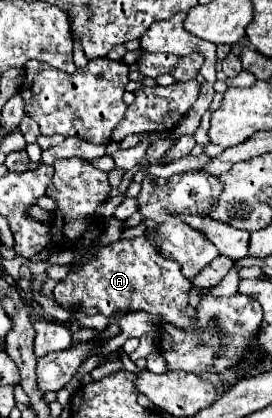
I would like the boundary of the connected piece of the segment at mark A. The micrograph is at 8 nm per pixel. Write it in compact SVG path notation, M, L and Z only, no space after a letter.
M144 237L116 241L110 247L98 251L96 257L88 259L84 265L76 267L66 279L54 287L56 301L72 313L72 303L80 303L80 311L86 315L106 315L112 317L118 309L132 307L136 311L150 311L162 315L180 329L194 329L196 313L188 305L188 291L192 289L190 279L180 273L178 263L164 259L158 251L146 243Z

